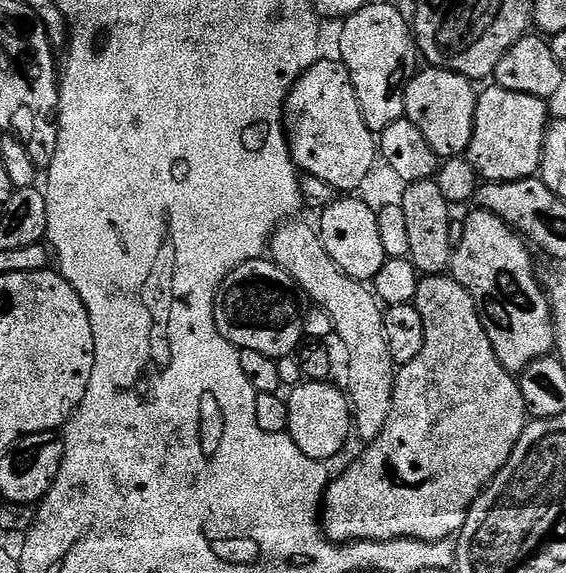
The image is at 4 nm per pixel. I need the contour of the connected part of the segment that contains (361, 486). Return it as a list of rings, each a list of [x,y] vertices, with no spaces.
[[[451,275],[424,276],[421,279],[414,301],[418,314],[422,314],[422,326],[426,326],[426,342],[422,342],[422,350],[418,350],[418,358],[414,362],[403,365],[397,371],[396,385],[392,395],[390,414],[386,418],[386,426],[378,434],[378,438],[367,445],[361,454],[340,477],[329,483],[324,493],[322,505],[322,523],[324,535],[338,544],[350,544],[354,540],[452,540],[461,530],[472,508],[472,503],[480,497],[480,493],[492,483],[501,470],[506,466],[518,438],[526,427],[526,413],[517,377],[507,372],[498,362],[498,354],[494,354],[494,346],[490,346],[490,338],[480,321],[478,310],[474,306],[474,298]]]

